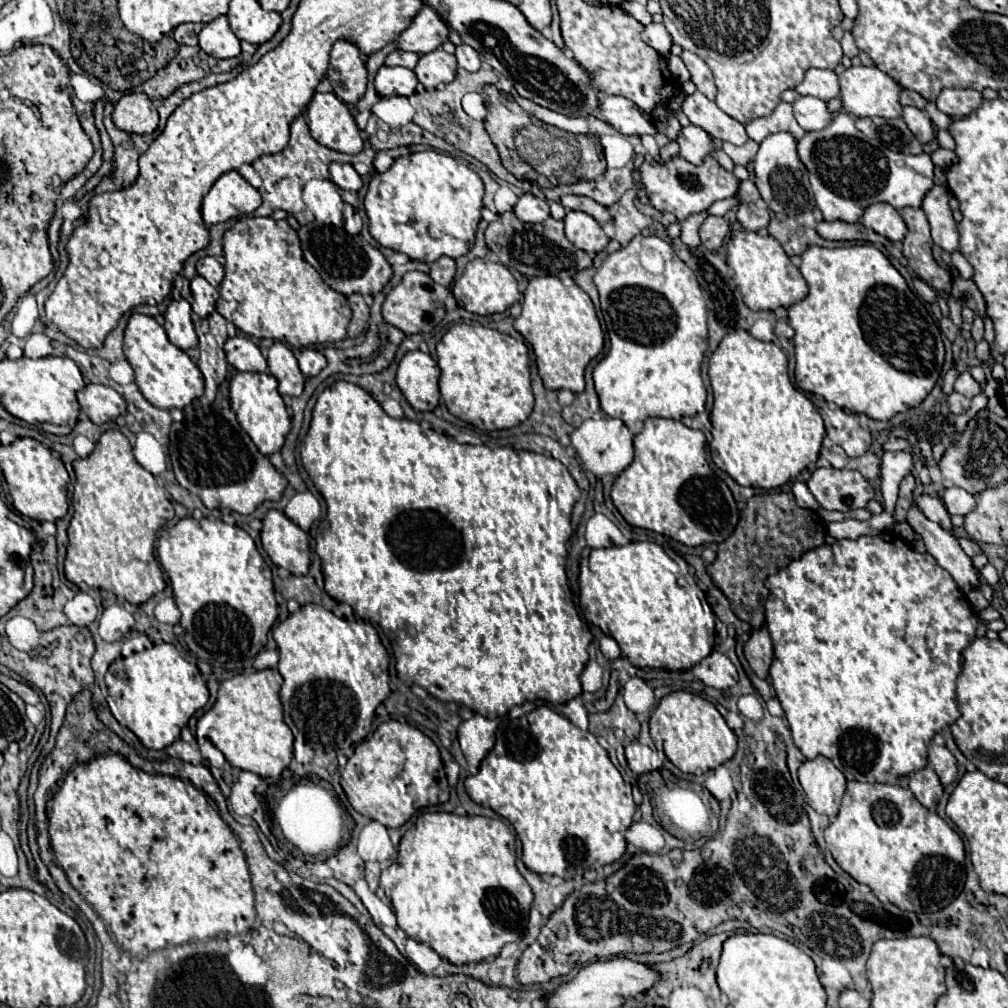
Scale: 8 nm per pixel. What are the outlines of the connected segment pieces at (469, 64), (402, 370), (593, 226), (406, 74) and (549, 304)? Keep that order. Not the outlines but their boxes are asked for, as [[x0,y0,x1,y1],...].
[[454,44,480,72],[396,350,440,412],[564,210,610,256],[374,66,418,96],[514,276,604,390]]

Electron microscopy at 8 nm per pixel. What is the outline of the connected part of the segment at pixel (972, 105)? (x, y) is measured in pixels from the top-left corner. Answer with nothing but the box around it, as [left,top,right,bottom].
[936,88,982,120]

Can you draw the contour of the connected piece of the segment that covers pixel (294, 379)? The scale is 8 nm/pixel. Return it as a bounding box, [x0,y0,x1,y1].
[268,342,306,396]

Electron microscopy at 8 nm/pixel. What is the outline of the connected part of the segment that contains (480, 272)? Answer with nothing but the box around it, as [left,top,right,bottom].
[452,258,520,314]

